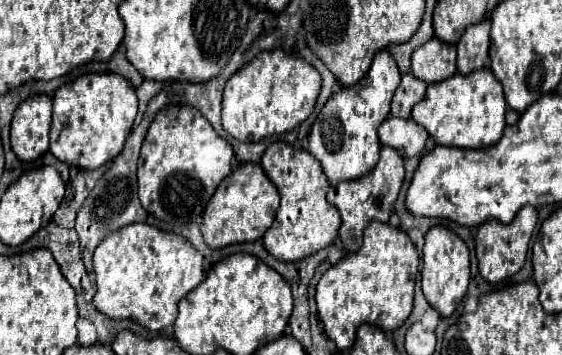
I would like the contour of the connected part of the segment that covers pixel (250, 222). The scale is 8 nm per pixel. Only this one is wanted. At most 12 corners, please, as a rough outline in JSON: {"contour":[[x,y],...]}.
{"contour":[[253,162],[219,184],[203,212],[211,248],[255,242],[279,192]]}

